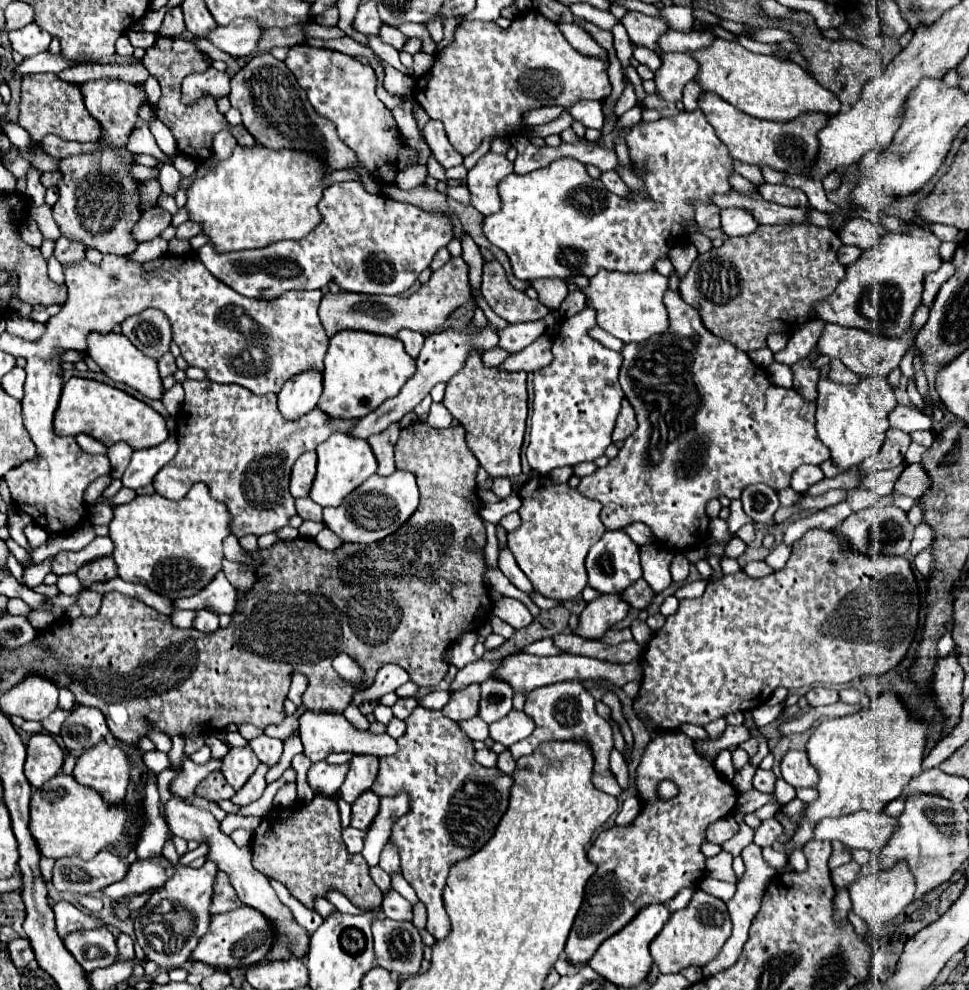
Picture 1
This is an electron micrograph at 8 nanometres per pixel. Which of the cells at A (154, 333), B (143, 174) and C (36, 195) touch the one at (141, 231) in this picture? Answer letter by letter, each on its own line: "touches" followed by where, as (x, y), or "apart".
A: apart
B: apart
C: apart

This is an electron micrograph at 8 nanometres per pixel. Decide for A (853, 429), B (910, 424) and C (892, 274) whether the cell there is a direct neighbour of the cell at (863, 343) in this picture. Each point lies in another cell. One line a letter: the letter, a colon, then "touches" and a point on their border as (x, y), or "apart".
A: touches (874, 376)
B: apart
C: touches (868, 331)

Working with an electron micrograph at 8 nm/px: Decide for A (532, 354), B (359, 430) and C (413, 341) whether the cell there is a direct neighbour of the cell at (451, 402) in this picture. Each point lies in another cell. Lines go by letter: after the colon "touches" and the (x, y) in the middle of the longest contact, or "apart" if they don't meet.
A: touches (512, 371)
B: touches (464, 363)
C: apart

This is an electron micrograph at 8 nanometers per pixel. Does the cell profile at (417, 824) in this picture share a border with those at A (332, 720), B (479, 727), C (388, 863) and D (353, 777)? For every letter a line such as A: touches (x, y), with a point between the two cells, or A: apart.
A: touches (394, 753)
B: touches (465, 733)
C: touches (398, 854)
D: touches (377, 774)

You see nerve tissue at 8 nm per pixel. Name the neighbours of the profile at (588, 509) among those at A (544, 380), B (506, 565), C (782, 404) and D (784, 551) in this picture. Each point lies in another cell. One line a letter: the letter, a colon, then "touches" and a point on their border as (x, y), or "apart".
A: touches (539, 475)
B: touches (517, 564)
C: touches (598, 502)
D: apart

